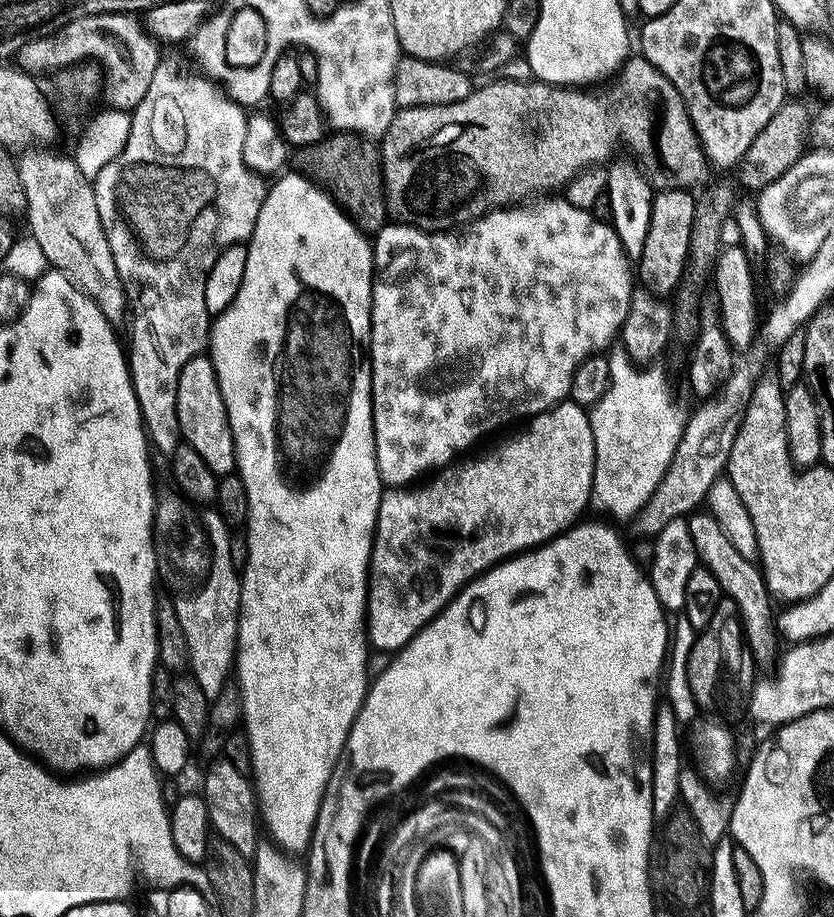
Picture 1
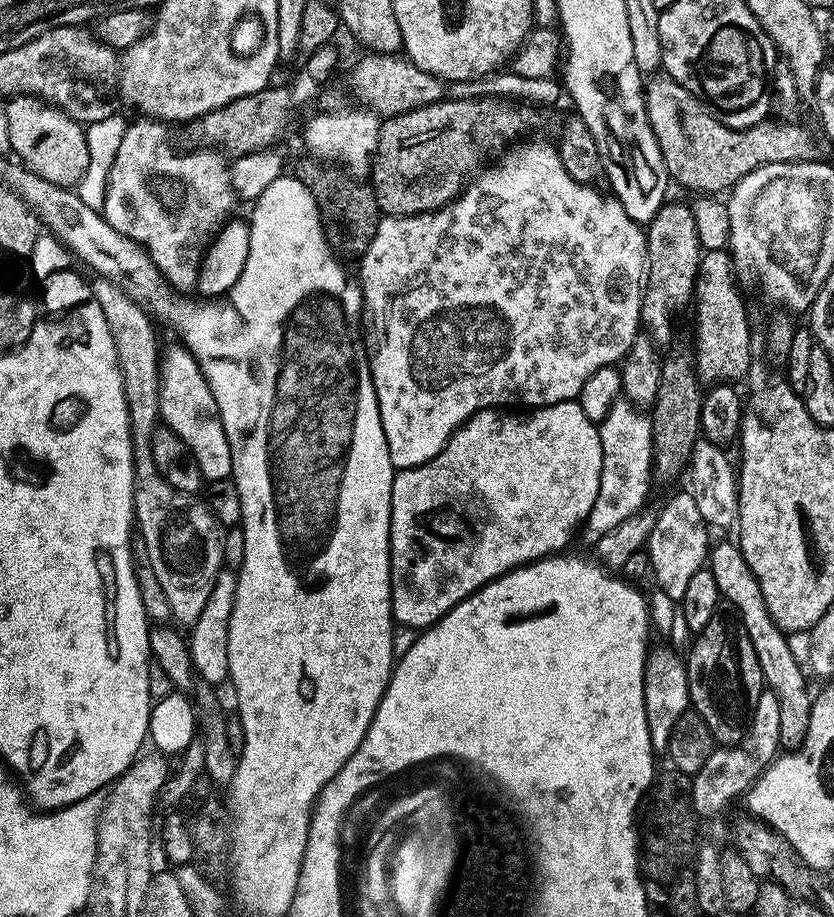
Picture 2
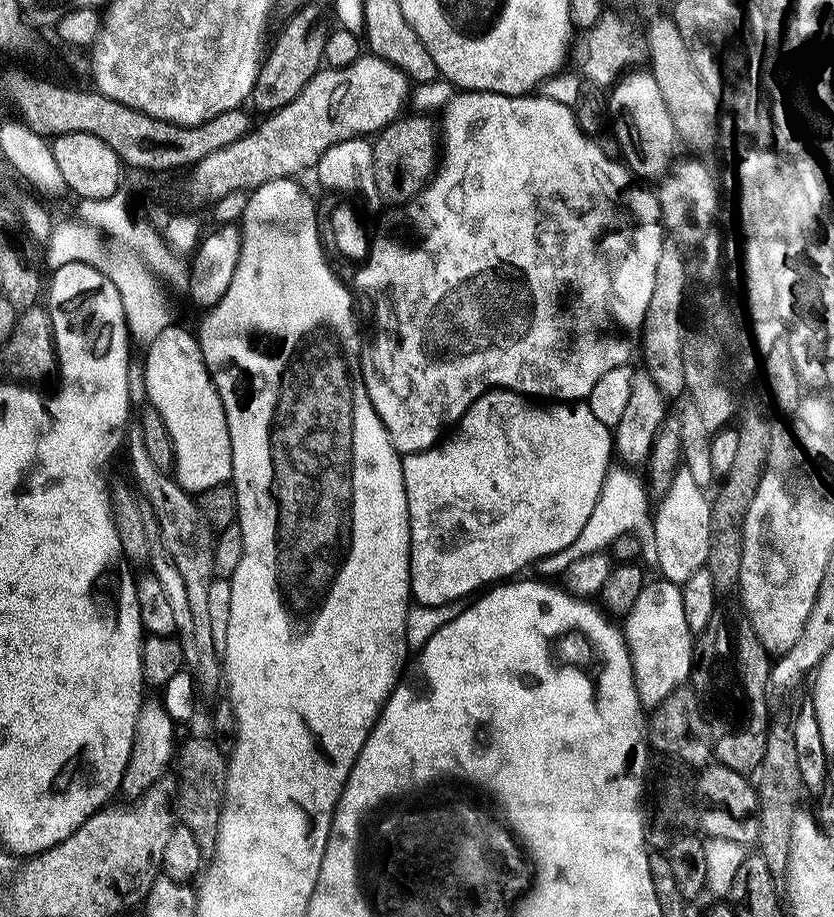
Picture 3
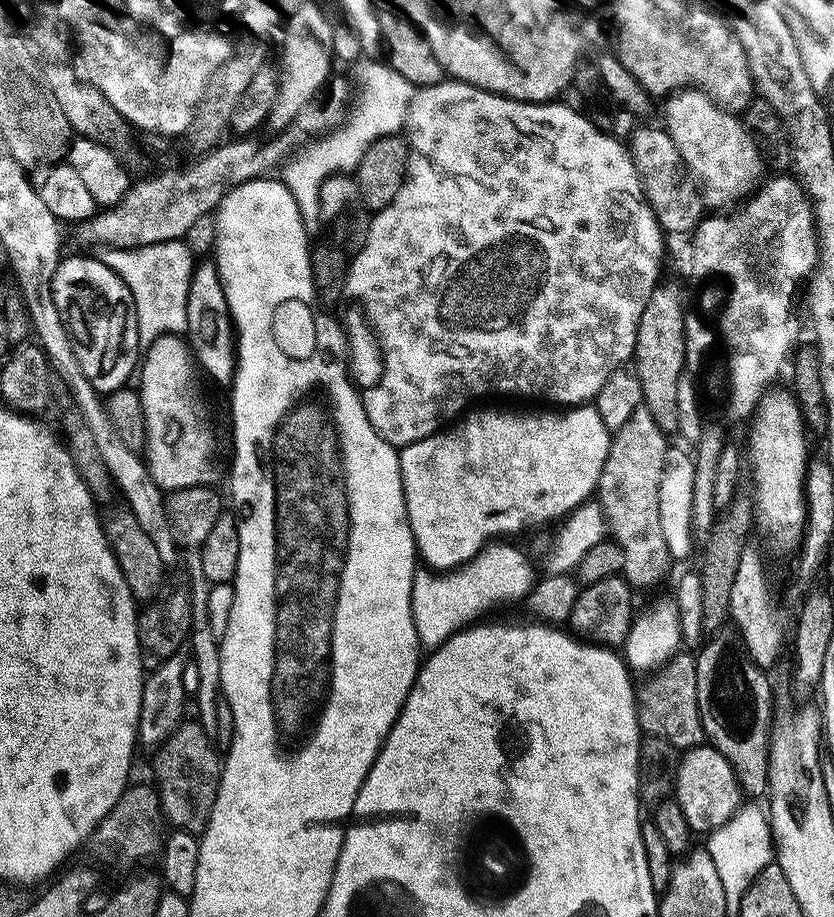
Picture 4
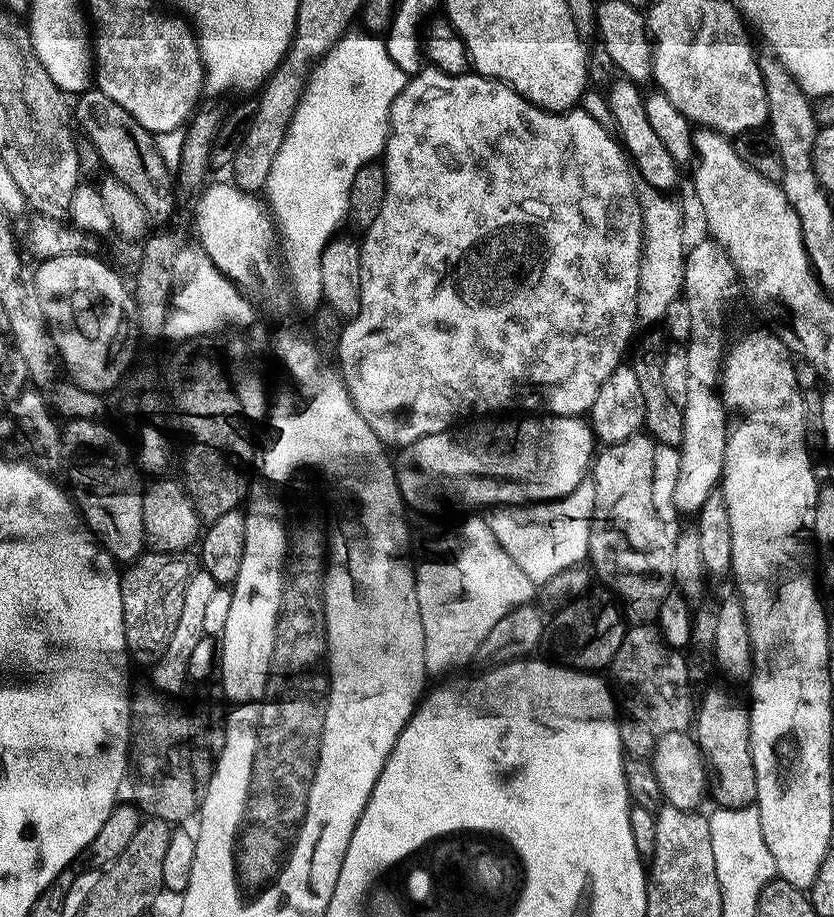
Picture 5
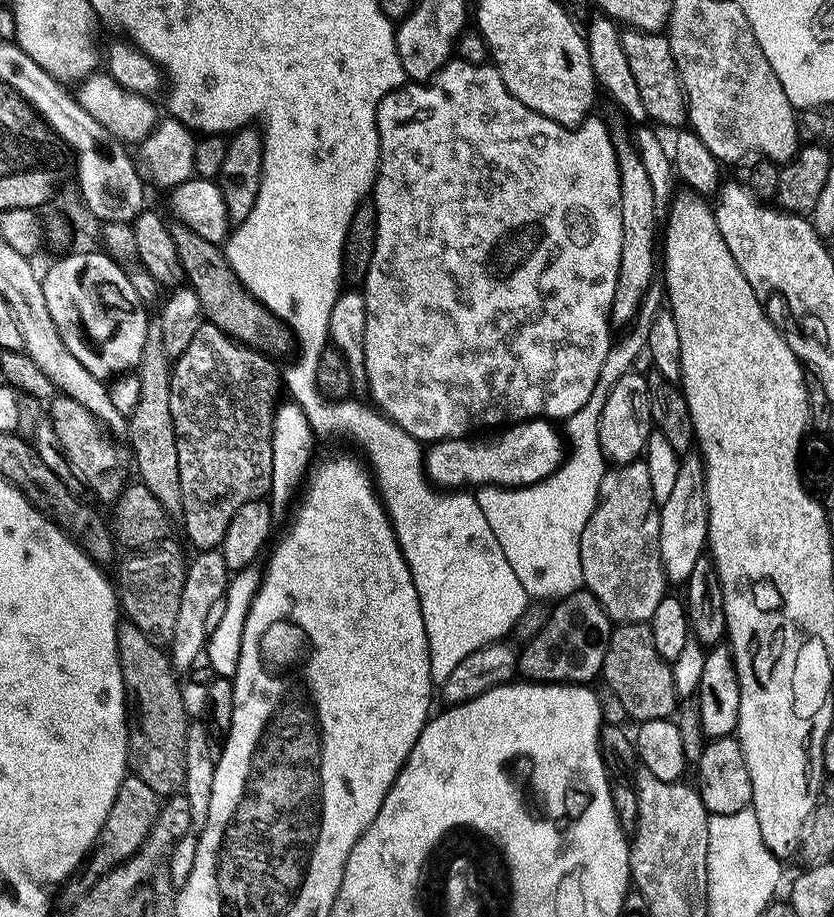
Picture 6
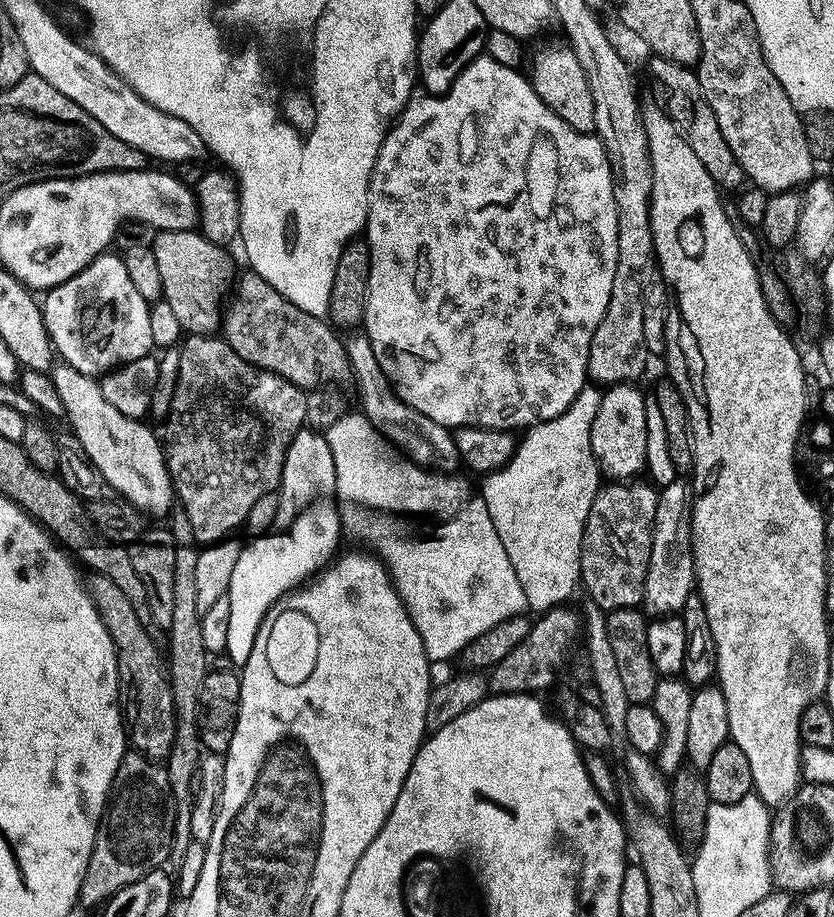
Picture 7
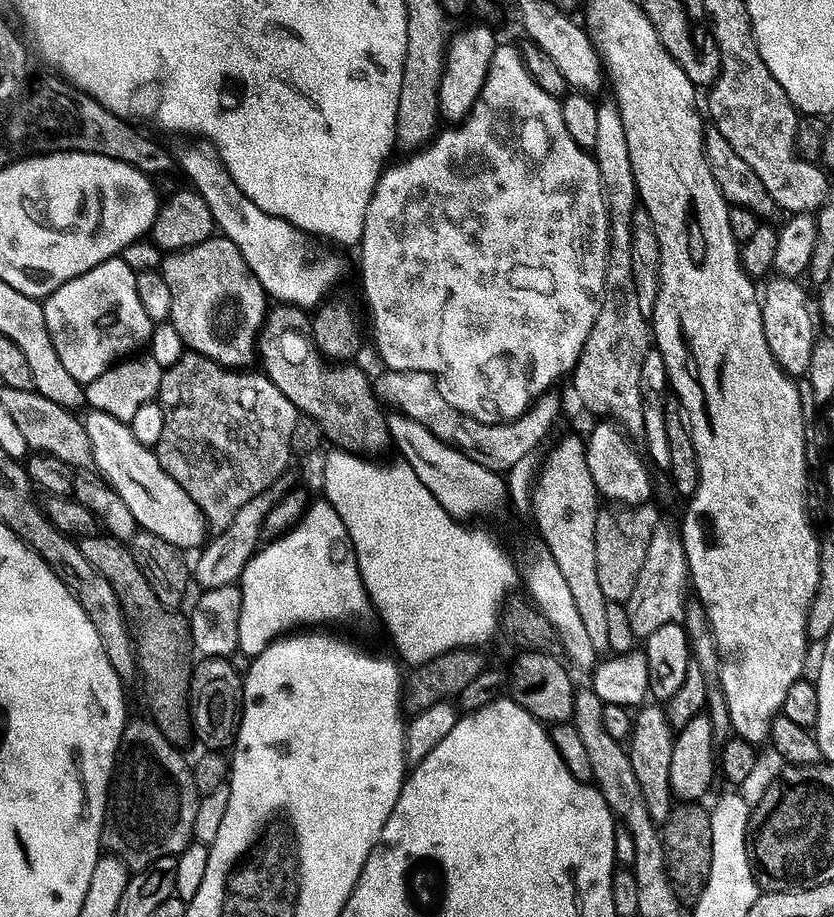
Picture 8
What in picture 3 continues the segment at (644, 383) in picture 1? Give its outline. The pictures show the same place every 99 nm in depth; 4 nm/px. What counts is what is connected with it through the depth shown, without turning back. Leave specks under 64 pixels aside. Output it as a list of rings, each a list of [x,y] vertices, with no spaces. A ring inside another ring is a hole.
[[[612,466],[602,486],[601,497],[598,498],[594,514],[590,516],[590,522],[586,522],[586,530],[578,534],[578,540],[566,550],[554,554],[540,561],[538,565],[539,575],[544,578],[560,578],[574,562],[582,562],[582,558],[593,556],[599,552],[608,552],[618,542],[618,538],[632,532],[639,520],[649,515],[650,506],[649,492],[643,479],[635,476],[633,469],[628,466]]]

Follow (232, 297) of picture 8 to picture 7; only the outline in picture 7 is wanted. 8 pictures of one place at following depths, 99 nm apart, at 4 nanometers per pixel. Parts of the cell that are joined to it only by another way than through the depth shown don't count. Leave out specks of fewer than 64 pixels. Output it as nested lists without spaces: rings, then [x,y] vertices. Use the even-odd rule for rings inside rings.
[[[196,230],[162,232],[155,238],[157,240],[151,241],[150,247],[158,260],[159,273],[162,274],[163,303],[173,308],[174,315],[178,322],[182,322],[185,333],[193,336],[219,333],[222,328],[222,309],[226,304],[226,293],[233,279],[232,260],[224,253],[227,251],[210,243]]]

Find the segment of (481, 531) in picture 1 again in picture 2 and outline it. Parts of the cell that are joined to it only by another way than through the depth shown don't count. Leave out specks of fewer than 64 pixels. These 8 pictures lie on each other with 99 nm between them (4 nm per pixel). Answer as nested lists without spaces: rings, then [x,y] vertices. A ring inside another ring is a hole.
[[[579,402],[571,404],[556,404],[553,408],[538,408],[531,414],[520,414],[524,416],[512,416],[508,410],[489,410],[480,412],[474,418],[470,418],[455,434],[450,438],[450,442],[442,450],[442,454],[438,454],[438,458],[434,458],[430,462],[426,462],[417,468],[411,468],[405,472],[397,471],[394,478],[394,494],[392,495],[392,533],[390,534],[390,550],[392,551],[392,619],[399,627],[414,628],[417,630],[427,630],[441,620],[443,616],[448,616],[462,602],[466,602],[476,592],[482,591],[488,584],[492,584],[495,580],[500,580],[508,572],[514,572],[518,568],[524,568],[528,564],[534,564],[537,560],[546,560],[550,556],[559,556],[565,551],[564,548],[572,540],[572,535],[576,531],[583,529],[587,525],[590,514],[593,512],[594,503],[598,500],[598,491],[601,490],[602,476],[602,442],[599,427],[593,423],[590,418],[586,418],[586,410],[582,410]]]

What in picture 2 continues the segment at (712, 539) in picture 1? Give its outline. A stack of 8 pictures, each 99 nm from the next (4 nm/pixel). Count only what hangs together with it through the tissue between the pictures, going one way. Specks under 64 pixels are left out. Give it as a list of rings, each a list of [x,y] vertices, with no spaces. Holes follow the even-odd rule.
[[[717,543],[711,549],[707,567],[714,574],[714,579],[718,581],[721,597],[742,618],[746,626],[746,634],[750,634],[750,642],[754,642],[754,654],[758,654],[765,685],[778,698],[782,706],[781,745],[788,750],[799,749],[810,730],[814,692],[808,689],[808,680],[800,669],[800,660],[796,657],[791,642],[788,641],[791,639],[774,622],[770,614],[770,606],[766,606],[762,586],[758,586],[758,578],[754,578],[754,570],[750,570],[750,562],[746,562],[739,543],[720,545]]]

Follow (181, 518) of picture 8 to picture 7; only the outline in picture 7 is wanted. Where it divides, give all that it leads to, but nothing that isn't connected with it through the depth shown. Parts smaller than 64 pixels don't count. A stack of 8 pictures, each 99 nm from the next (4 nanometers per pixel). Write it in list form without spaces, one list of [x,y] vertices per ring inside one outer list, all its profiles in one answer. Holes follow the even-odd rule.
[[[63,362],[57,363],[50,375],[53,386],[58,390],[58,398],[62,398],[64,416],[72,423],[80,439],[79,447],[100,473],[103,483],[114,486],[117,497],[133,504],[149,517],[167,517],[173,511],[172,504],[174,508],[174,485],[161,437],[159,440],[144,420],[126,418],[126,414],[110,406],[110,402],[106,402],[106,394],[102,394],[99,379],[82,374]]]

